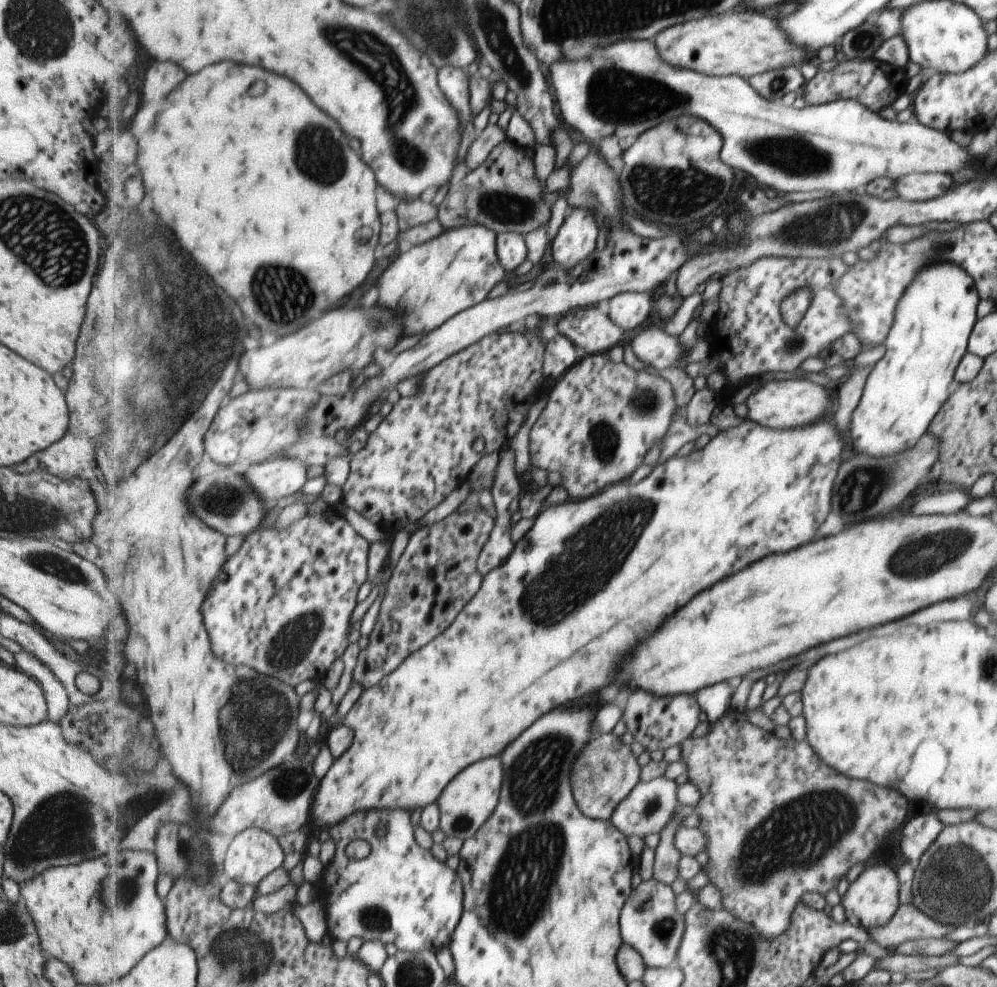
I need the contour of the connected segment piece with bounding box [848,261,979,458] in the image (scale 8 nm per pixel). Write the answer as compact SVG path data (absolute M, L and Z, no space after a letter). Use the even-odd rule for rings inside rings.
M939 261L925 266L917 278L905 286L905 294L901 294L896 302L895 320L888 330L888 336L884 338L885 352L870 368L859 402L850 414L848 438L853 453L875 458L894 455L913 446L927 430L931 419L948 397L947 386L965 352L969 330L976 324L975 306L979 300L975 287L970 274L951 261Z

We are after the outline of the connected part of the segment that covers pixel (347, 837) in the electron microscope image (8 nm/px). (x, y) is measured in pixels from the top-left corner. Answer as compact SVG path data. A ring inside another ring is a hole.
M387 810L387 812L381 812L381 814L357 814L357 816L349 818L349 822L345 822L345 826L337 826L337 830L333 830L331 834L333 834L333 838L335 838L335 842L337 842L337 856L335 856L333 864L329 866L325 880L323 880L321 884L315 885L314 888L316 889L315 900L319 899L325 904L328 934L332 940L342 940L346 943L353 937L361 937L364 938L365 941L382 940L386 945L395 943L399 949L413 952L427 949L437 952L437 950L443 947L450 946L457 925L464 913L464 886L457 869L451 870L447 864L439 862L439 860L431 854L429 849L423 849L417 844L417 840L415 840L415 828L413 828L413 824L411 824L411 814L409 814L409 812L405 812L405 810L389 812L389 810ZM379 826L385 826L385 828L387 828L387 834L385 834L385 836L379 836L379 832L377 832ZM353 840L369 840L369 844L371 844L371 854L369 854L369 858L365 858L365 860L353 860L353 858L347 856L347 846L349 846Z

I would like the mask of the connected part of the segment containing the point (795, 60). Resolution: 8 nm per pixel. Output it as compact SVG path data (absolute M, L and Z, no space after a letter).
M745 9L673 25L659 33L655 42L664 59L673 66L713 76L755 77L793 64L803 64L809 58L805 49L792 43L775 16Z

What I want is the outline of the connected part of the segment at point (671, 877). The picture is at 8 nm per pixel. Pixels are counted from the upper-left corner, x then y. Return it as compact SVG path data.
M680 804L676 820L661 833L655 859L654 878L665 884L673 884L680 876L680 862L684 854L676 847L676 832L683 826L681 822L686 816L691 816L696 808Z

